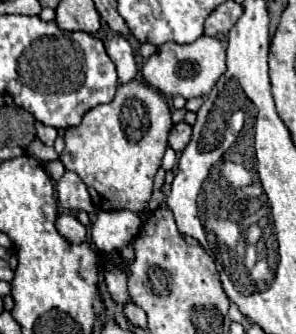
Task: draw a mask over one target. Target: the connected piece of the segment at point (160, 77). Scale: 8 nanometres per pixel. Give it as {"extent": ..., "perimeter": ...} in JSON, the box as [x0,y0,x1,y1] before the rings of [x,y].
{"extent":[142,35,226,99],"perimeter":[[[208,35],[198,37],[190,45],[178,45],[172,41],[164,43],[142,67],[142,75],[148,85],[158,89],[166,97],[182,95],[184,99],[208,95],[224,71],[226,71],[226,43]]]}

